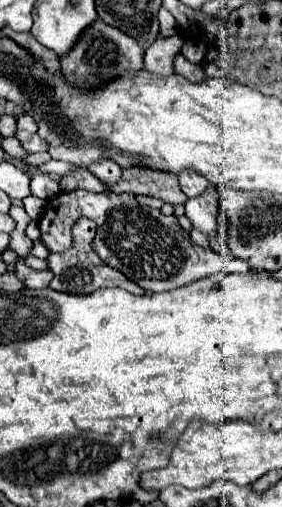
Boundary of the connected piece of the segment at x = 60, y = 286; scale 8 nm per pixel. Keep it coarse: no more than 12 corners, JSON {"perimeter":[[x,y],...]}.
{"perimeter":[[79,217],[73,245],[49,253],[51,289],[89,295],[101,287],[145,291],[93,251],[95,223]]}

